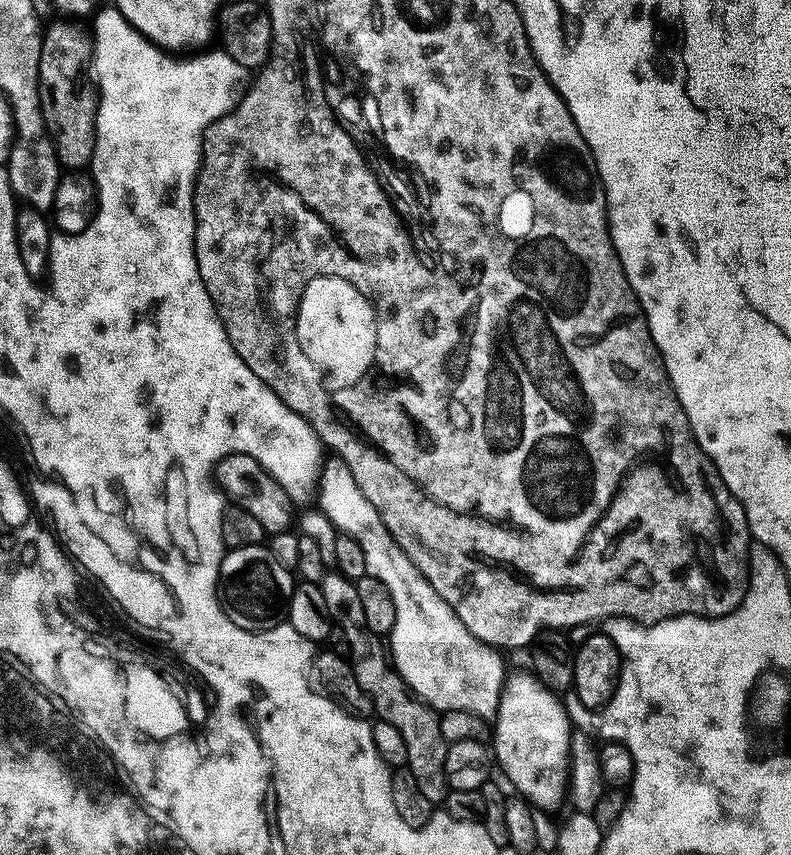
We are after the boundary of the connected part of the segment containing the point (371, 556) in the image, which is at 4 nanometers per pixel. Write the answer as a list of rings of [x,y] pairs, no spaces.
[[[332,458],[329,464],[327,461],[323,465],[318,504],[337,533],[354,538],[362,546],[366,554],[367,575],[378,577],[394,598],[396,621],[390,633],[390,656],[408,687],[439,713],[470,710],[485,718],[495,717],[500,709],[500,694],[506,679],[501,653],[468,632],[452,607],[437,594],[434,586],[398,546],[378,510],[370,506],[358,482],[339,458]]]

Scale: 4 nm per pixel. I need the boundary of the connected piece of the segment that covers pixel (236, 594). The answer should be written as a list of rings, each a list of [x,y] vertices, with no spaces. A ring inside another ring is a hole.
[[[264,544],[227,549],[220,563],[220,606],[234,626],[251,632],[269,632],[285,623],[294,587],[292,576],[293,569],[282,566],[282,562],[274,558],[271,547]]]

